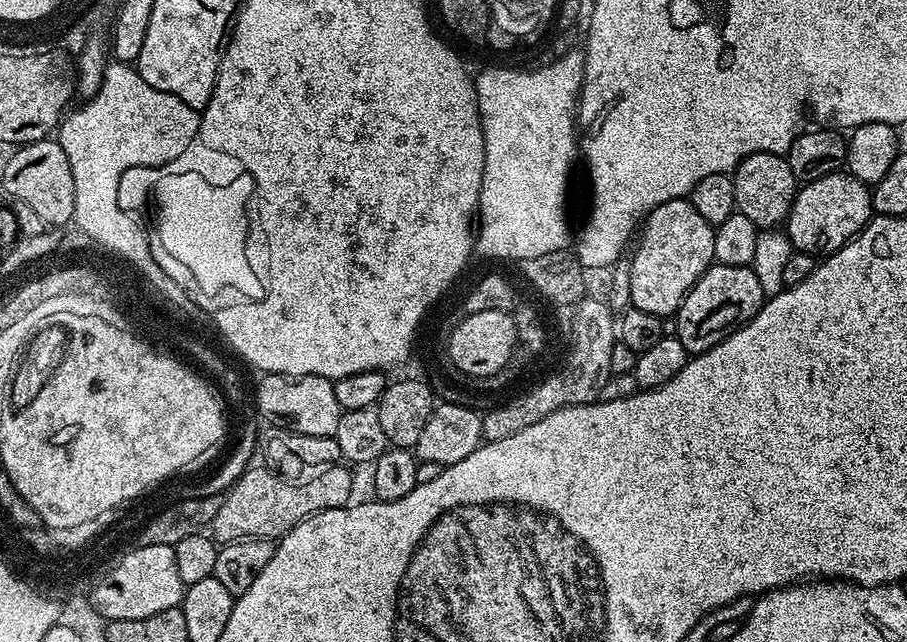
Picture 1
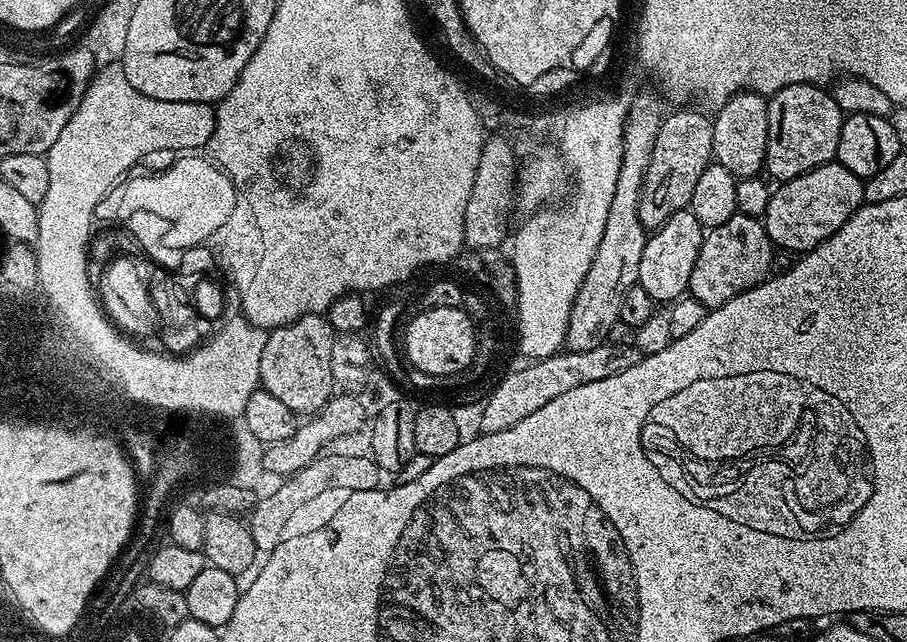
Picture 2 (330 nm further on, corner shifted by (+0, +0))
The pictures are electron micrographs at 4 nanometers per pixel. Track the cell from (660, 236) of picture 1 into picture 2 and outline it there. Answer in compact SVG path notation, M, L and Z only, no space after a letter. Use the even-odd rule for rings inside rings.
M685 210L670 214L670 218L666 218L666 222L645 239L642 263L638 265L638 282L642 286L642 290L646 290L646 294L650 294L652 300L675 302L687 293L690 274L694 271L694 262L698 262L698 250L702 250L705 235L706 229L700 225L698 218L694 218L691 210Z

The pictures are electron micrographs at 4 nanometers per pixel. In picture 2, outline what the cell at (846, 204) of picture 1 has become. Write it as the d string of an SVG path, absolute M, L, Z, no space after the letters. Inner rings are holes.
M838 162L823 164L798 178L783 181L773 191L770 206L766 206L762 217L764 229L776 248L785 248L803 254L809 252L811 248L817 248L822 242L826 242L826 238L833 236L860 209L863 203L864 180L861 177L856 176L850 170L846 170L846 166L842 166Z

